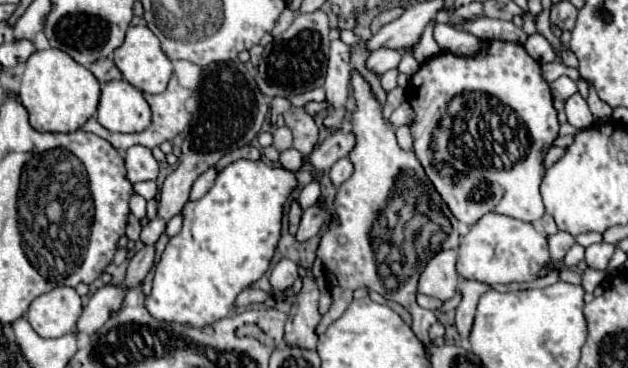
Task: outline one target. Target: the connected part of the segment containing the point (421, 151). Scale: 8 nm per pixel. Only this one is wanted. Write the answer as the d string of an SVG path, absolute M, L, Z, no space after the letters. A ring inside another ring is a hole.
M493 39L493 41L487 41L487 45L485 45L479 53L475 53L473 57L449 55L449 53L441 53L441 55L433 57L431 61L423 63L423 65L419 67L419 71L411 77L409 87L407 87L407 101L409 101L409 105L411 105L413 111L415 111L415 121L411 123L413 151L415 151L417 159L421 161L421 165L423 165L423 169L425 169L425 175L427 175L427 177L431 179L431 183L435 185L437 193L441 195L441 199L449 205L451 213L453 213L461 223L473 225L477 219L481 219L481 217L483 217L485 213L489 213L489 211L503 213L503 215L509 215L509 217L515 217L515 219L521 219L521 221L529 221L529 223L541 219L541 215L545 213L543 201L541 201L541 195L539 195L539 183L541 183L543 171L545 171L545 167L543 167L541 163L543 163L543 155L545 155L547 147L553 143L553 139L555 139L557 133L559 133L559 121L557 121L557 109L553 107L553 97L551 97L551 93L549 93L549 85L547 85L547 81L545 81L543 75L541 75L541 63L535 61L535 59L525 51L525 47L523 47L521 43L495 41L495 39ZM443 111L445 111L445 115L447 115L447 111L449 111L449 117L459 117L459 137L453 139L453 141L455 141L453 147L451 147L451 145L445 147L445 149L449 149L449 153L443 153L443 155L439 157L439 153L437 153L435 149L431 149L431 131L433 131L433 141L435 141L435 133L437 133L435 123L439 123L439 119L445 117Z

